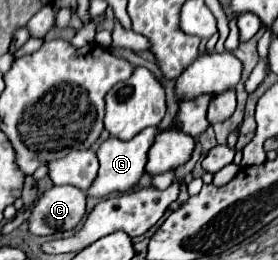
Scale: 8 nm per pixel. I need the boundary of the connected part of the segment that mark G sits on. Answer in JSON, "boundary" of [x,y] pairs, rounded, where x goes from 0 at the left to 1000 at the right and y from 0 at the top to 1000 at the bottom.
{"boundary":[[[529,488],[529,496],[514,496],[514,512],[486,519],[464,542],[442,542],[442,535],[421,535],[421,527],[392,527],[385,542],[371,542],[363,565],[356,565],[356,581],[349,581],[349,604],[356,604],[356,627],[363,627],[356,673],[335,696],[335,712],[313,735],[313,750],[385,758],[399,742],[442,742],[442,735],[464,735],[471,719],[486,719],[500,704],[500,688],[514,681],[514,665],[522,665],[529,588],[536,588],[558,527],[579,504],[586,504],[579,488]]]}

